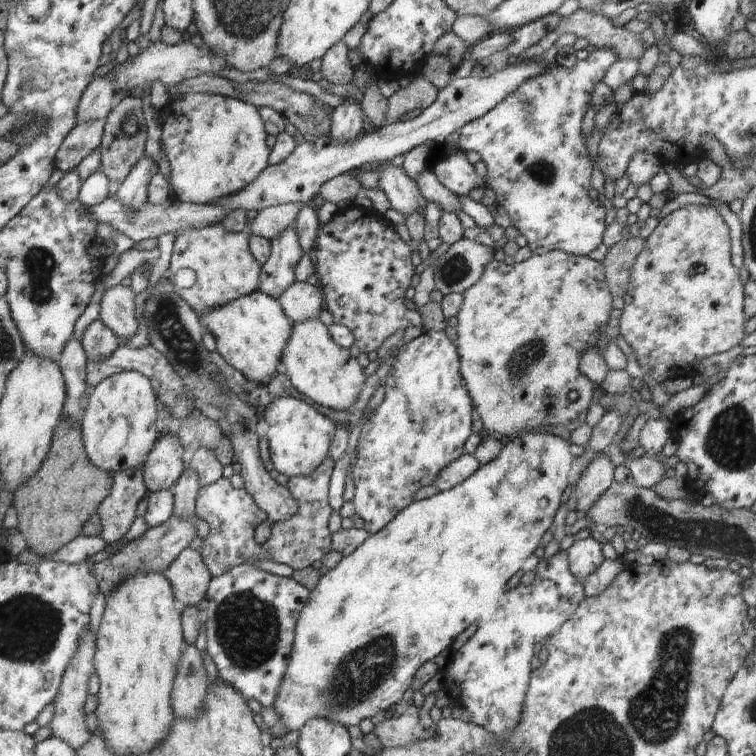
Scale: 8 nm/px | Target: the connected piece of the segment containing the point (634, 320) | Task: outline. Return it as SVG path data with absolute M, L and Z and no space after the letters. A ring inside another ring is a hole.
M687 204L684 207L668 214L665 218L659 220L658 225L653 228L649 236L645 236L645 247L639 252L638 258L632 267L629 287L625 294L626 304L619 320L620 332L624 336L624 340L634 349L635 357L638 364L645 372L645 379L648 384L664 383L668 378L679 378L692 375L693 364L696 360L708 358L712 354L722 354L726 350L730 350L733 346L739 344L744 338L744 325L748 321L743 309L744 289L745 286L740 281L739 270L734 268L730 261L730 235L728 225L722 219L718 210L712 205Z

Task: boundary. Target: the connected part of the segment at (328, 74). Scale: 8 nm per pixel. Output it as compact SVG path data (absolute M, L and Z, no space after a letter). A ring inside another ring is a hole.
M342 40L329 48L321 58L321 72L332 84L355 84L356 72L348 60L348 49Z

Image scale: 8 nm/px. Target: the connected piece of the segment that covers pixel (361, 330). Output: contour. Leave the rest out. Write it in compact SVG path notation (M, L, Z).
M352 203L348 208L339 210L328 223L321 224L314 248L315 272L320 279L324 308L332 312L334 323L344 325L355 338L360 352L378 350L386 338L390 338L398 330L406 330L410 326L418 326L425 333L418 311L408 309L404 305L406 289L410 286L414 267L411 263L410 249L394 230L395 226L376 209L360 207Z

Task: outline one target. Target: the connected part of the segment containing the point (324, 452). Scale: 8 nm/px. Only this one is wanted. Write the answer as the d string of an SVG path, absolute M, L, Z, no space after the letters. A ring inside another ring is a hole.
M278 397L260 414L269 426L266 436L269 442L269 458L280 474L286 474L291 480L293 476L305 477L329 456L330 443L337 426L328 417L320 414L317 407L312 408L312 405L294 397Z

